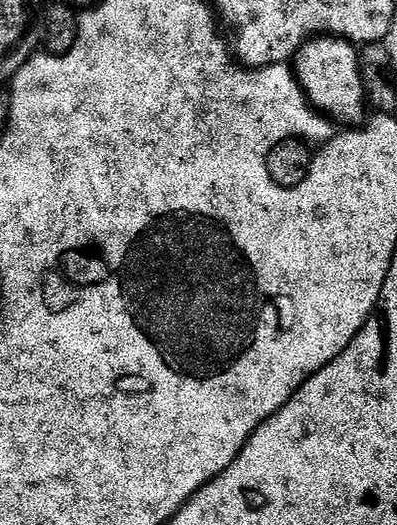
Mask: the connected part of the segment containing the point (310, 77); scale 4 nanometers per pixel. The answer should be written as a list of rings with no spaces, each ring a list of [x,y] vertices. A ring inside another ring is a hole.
[[[315,36],[304,41],[295,56],[295,77],[299,79],[308,101],[316,110],[339,124],[359,124],[364,121],[363,109],[368,109],[369,103],[367,90],[363,86],[361,54],[352,43],[346,38]]]

